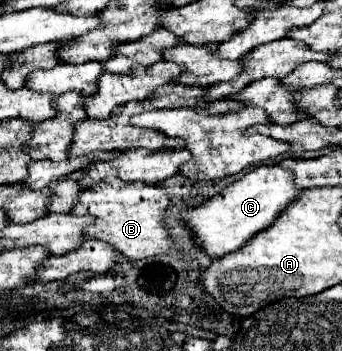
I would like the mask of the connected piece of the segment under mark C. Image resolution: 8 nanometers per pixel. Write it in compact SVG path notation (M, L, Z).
M259 165L223 191L205 199L203 205L183 209L179 221L189 229L189 235L199 243L203 253L221 257L241 249L255 233L269 227L299 193L301 189L295 187L291 171L285 171L279 165Z

